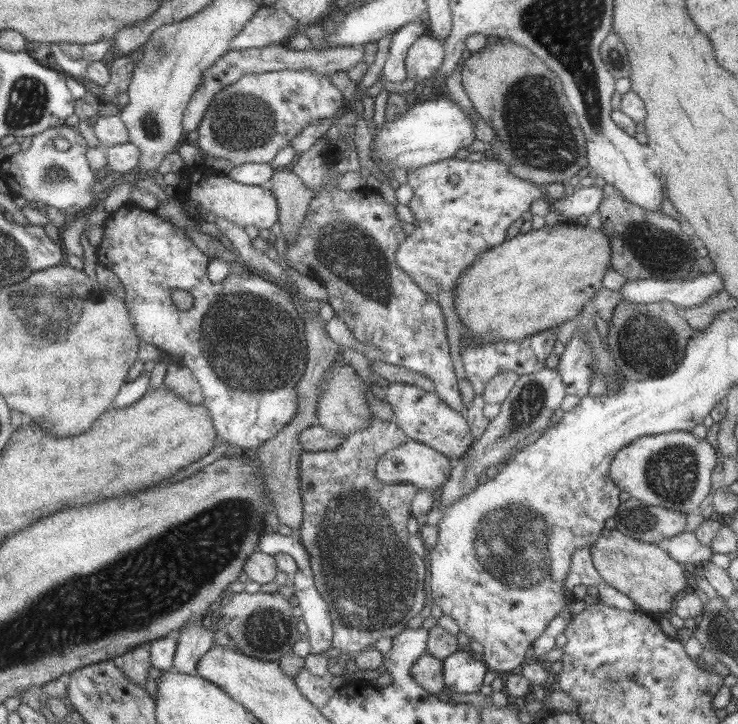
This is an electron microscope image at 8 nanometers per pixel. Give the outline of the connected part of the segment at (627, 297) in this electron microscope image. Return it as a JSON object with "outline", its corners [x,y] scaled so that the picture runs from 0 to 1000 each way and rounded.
{"outline":[[[947,376],[942,384],[925,390],[885,384],[848,388],[837,406],[843,417],[858,421],[904,417],[927,427],[950,421],[977,399],[978,388],[972,377]]]}

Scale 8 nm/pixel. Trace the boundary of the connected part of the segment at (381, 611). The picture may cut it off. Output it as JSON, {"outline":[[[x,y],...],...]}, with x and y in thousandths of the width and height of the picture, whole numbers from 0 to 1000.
{"outline":[[[503,575],[497,591],[470,599],[457,617],[446,623],[409,623],[405,628],[411,713],[402,740],[420,769],[420,794],[427,812],[444,837],[450,867],[449,902],[481,905],[514,881],[538,878],[575,837],[573,771],[554,756],[551,743],[556,739],[550,731],[556,695],[565,680],[554,667],[514,666],[507,655],[514,631],[550,606],[534,580],[519,583]]]}

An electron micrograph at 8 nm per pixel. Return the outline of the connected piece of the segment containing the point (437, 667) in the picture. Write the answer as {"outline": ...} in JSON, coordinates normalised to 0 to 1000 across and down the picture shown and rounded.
{"outline":[[[580,902],[570,903],[560,917],[557,917],[557,935],[579,953],[584,960],[592,960],[602,950],[599,935],[599,913],[595,909],[581,905]]]}

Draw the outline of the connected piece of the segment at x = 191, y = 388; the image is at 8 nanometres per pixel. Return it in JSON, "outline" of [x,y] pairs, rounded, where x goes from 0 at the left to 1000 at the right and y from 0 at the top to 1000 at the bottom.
{"outline":[[[232,501],[226,506],[222,522],[220,525],[228,539],[234,539],[234,544],[245,547],[251,555],[256,558],[274,558],[275,546],[267,525],[262,522],[262,517],[256,514],[256,510],[248,506]]]}

